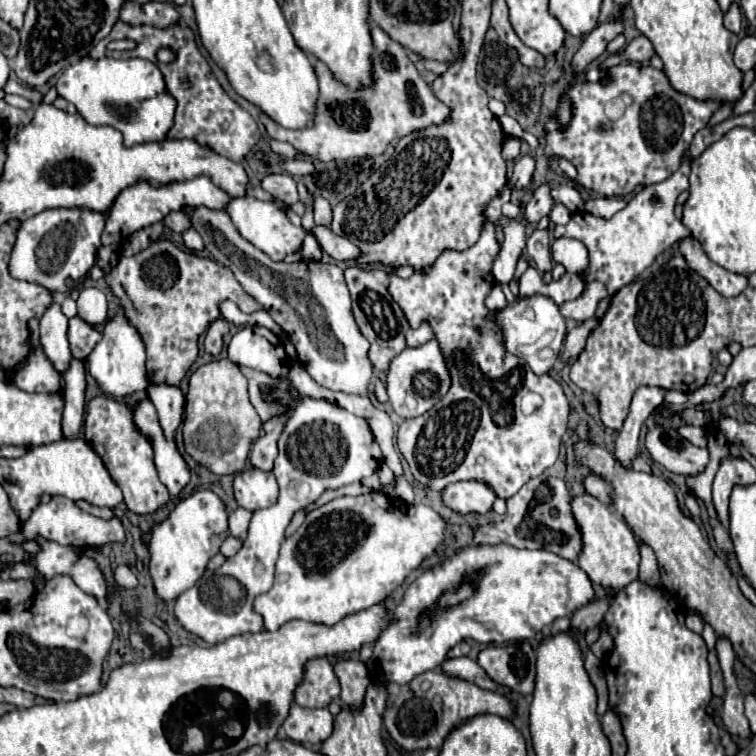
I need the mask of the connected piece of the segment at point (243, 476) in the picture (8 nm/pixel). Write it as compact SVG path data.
M246 468L234 478L234 496L238 506L256 512L268 508L278 498L278 482L272 472L258 468Z

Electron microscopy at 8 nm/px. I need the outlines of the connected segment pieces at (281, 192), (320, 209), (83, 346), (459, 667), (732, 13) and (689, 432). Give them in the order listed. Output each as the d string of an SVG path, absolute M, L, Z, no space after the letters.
M270 174L262 180L262 188L272 194L278 196L282 202L286 204L296 204L298 202L298 190L296 190L296 182L290 174Z
M314 196L314 222L328 226L330 220L332 220L332 208L328 200L324 200L322 196Z
M74 316L70 318L70 326L68 326L68 342L70 342L70 350L72 356L78 360L86 360L90 356L90 352L94 350L94 346L100 340L100 332L94 330L90 324L86 324L82 318Z
M468 656L446 660L446 662L442 664L442 670L444 670L448 676L456 676L456 678L474 682L476 686L480 686L480 688L484 688L484 690L492 690L492 692L498 690L498 684L478 666L478 662L470 660Z
M732 4L732 8L724 14L724 28L728 28L734 34L740 34L740 22L742 22L740 10L736 4Z
M682 426L680 434L698 448L706 448L706 430L702 426Z

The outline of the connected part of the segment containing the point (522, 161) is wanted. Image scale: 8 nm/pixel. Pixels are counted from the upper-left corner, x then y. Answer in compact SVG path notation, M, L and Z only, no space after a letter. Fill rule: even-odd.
M520 156L514 162L514 174L510 178L510 186L512 188L526 188L532 180L532 172L534 172L534 158L532 156Z

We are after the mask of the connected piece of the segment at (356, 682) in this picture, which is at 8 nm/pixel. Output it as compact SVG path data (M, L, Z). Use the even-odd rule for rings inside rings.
M340 658L334 664L334 672L340 680L342 702L350 708L360 708L366 686L370 684L370 674L368 674L366 664L362 660L354 660L354 658Z

